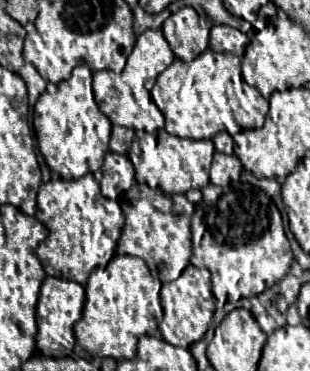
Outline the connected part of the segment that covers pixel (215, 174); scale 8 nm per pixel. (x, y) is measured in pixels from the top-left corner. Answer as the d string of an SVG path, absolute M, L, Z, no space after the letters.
M214 154L212 160L212 168L210 168L210 182L216 186L228 186L228 182L236 182L240 178L242 172L242 164L240 160L232 154Z

